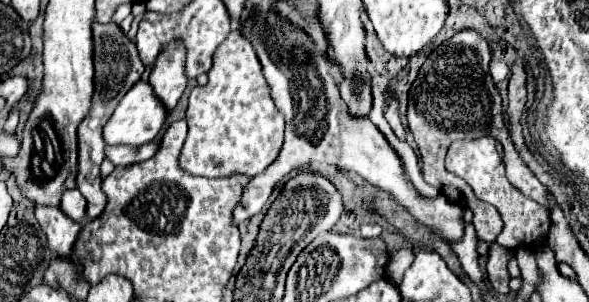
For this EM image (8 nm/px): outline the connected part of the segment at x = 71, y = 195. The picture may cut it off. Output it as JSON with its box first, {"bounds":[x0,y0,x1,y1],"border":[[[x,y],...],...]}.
{"bounds":[61,189,87,223],"border":[[[67,189],[61,197],[61,209],[67,217],[73,217],[73,221],[81,221],[81,223],[87,221],[85,205],[87,205],[87,201],[77,189]]]}

